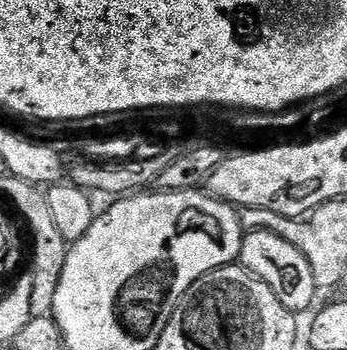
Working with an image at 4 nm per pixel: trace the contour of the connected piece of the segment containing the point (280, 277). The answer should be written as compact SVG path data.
M251 229L242 236L239 264L248 273L255 275L255 279L267 283L267 287L275 291L275 299L279 299L279 303L283 303L283 307L295 315L301 315L304 309L311 308L313 300L319 296L311 263L307 263L307 255L303 255L299 247L287 243L283 235L275 235L270 229Z

